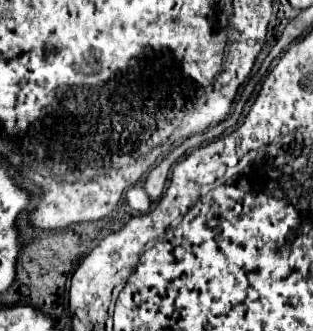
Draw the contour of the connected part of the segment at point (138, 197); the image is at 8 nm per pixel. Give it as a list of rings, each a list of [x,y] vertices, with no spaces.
[[[140,185],[128,189],[126,201],[128,201],[128,205],[130,205],[134,211],[138,211],[138,213],[148,213],[148,211],[150,211],[150,205],[152,205],[152,203],[150,203],[150,197],[146,195],[146,191],[144,191]]]

